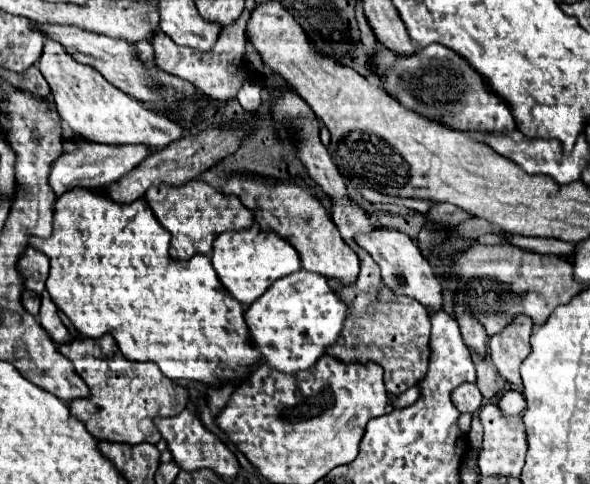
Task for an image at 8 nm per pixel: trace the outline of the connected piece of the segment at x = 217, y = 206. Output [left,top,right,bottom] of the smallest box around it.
[145,181,255,259]

